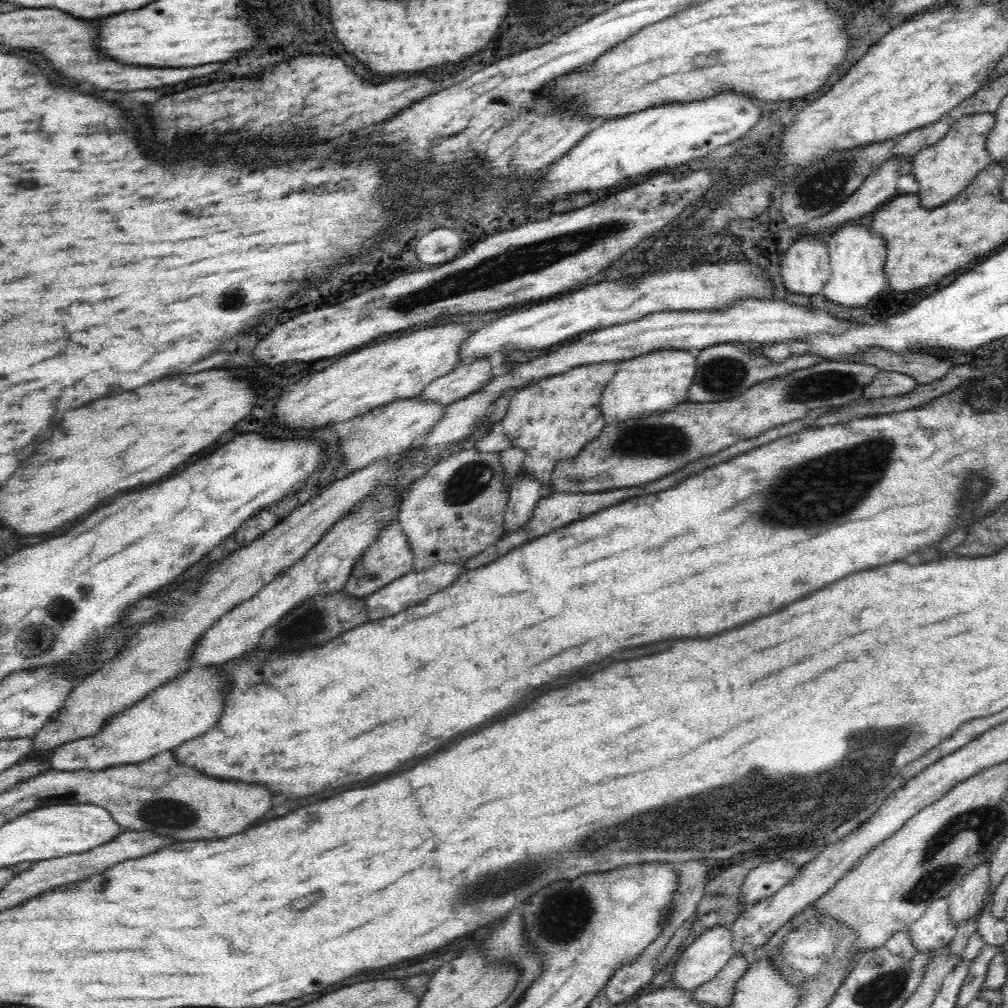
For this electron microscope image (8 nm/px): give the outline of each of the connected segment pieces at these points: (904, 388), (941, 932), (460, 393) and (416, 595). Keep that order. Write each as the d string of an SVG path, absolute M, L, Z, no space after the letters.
M878 371L874 380L864 389L863 398L892 397L906 394L918 386L916 380L907 374L896 371Z
M947 897L934 900L916 922L906 930L916 951L936 950L950 943L958 930L950 917L950 902Z
M484 356L468 366L456 367L452 372L434 379L425 386L421 398L448 405L486 386L496 371L497 362Z
M467 561L455 562L438 562L436 565L430 566L427 570L417 572L412 570L402 577L398 577L390 584L383 586L380 590L372 593L369 597L365 597L367 606L367 616L370 621L375 621L384 617L398 614L401 610L408 607L416 606L431 594L443 591L448 588L462 573L468 571Z

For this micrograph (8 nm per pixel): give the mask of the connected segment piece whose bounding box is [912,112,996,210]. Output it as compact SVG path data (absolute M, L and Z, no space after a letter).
M992 112L964 115L952 125L944 138L915 155L912 175L920 185L918 194L922 208L930 210L946 204L948 200L964 192L966 186L970 186L970 182L978 176L978 172L990 164L986 141L995 124L996 117Z

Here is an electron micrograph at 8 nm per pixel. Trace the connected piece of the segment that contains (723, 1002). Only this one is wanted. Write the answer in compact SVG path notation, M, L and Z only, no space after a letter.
M732 955L724 968L719 970L714 978L691 991L692 997L696 998L696 1001L708 1004L711 1007L728 1006L732 1002L734 982L746 972L750 960L744 955Z

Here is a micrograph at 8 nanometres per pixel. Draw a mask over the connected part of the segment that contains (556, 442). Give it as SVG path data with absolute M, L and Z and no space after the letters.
M618 360L576 366L554 376L532 380L512 395L508 411L499 425L514 441L513 448L524 450L525 458L520 469L539 480L545 495L549 493L548 482L551 482L556 462L562 458L574 458L583 450L584 444L598 437L604 428L601 398L605 386L612 380L619 366Z

